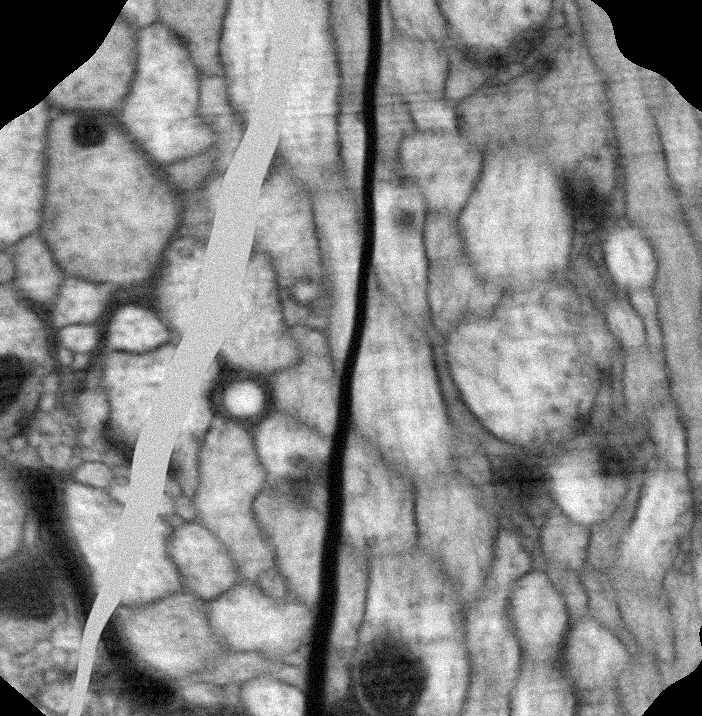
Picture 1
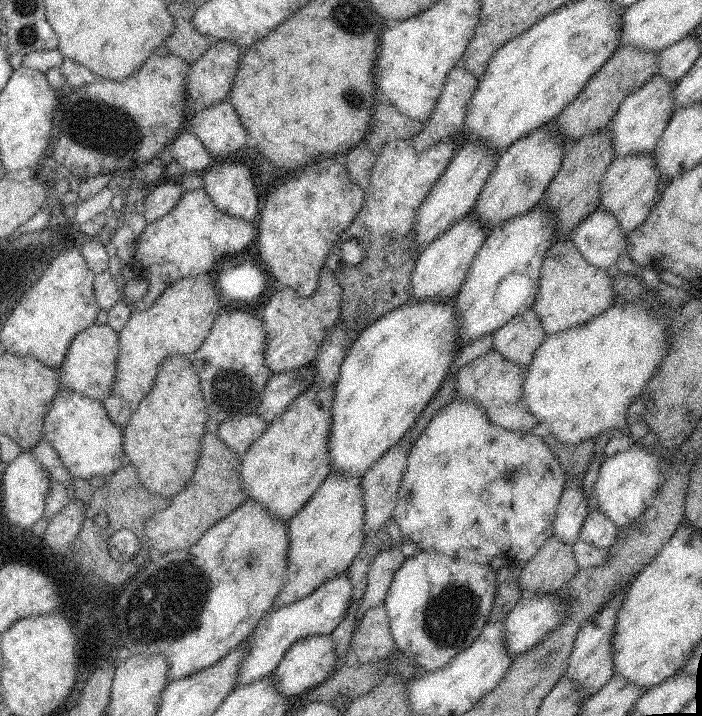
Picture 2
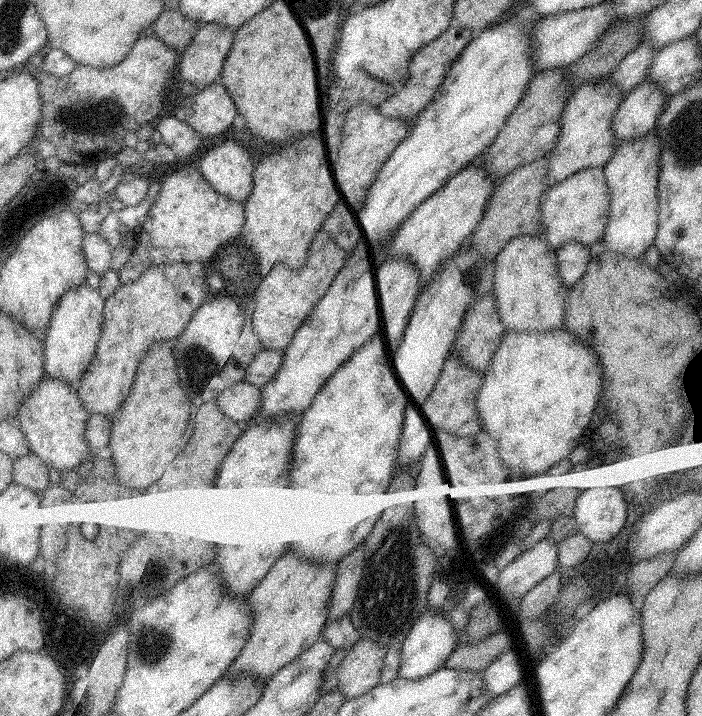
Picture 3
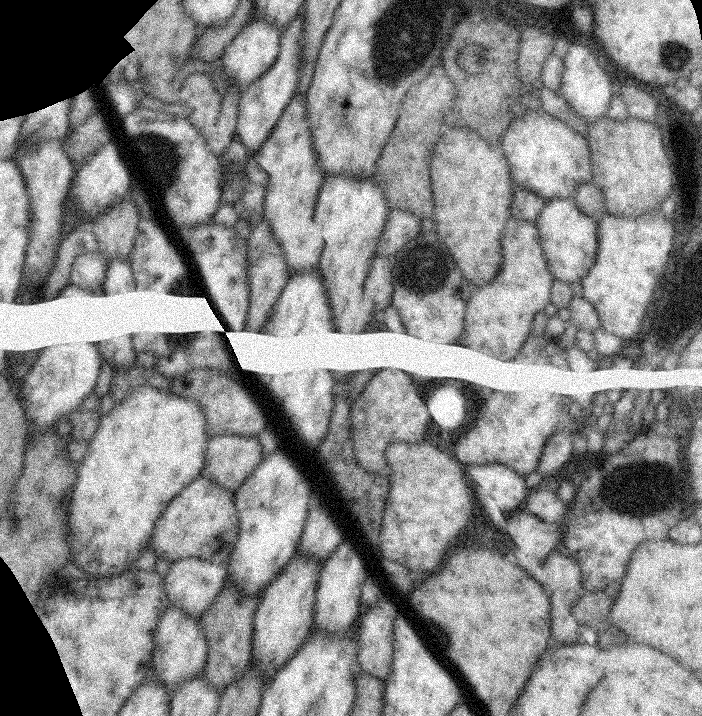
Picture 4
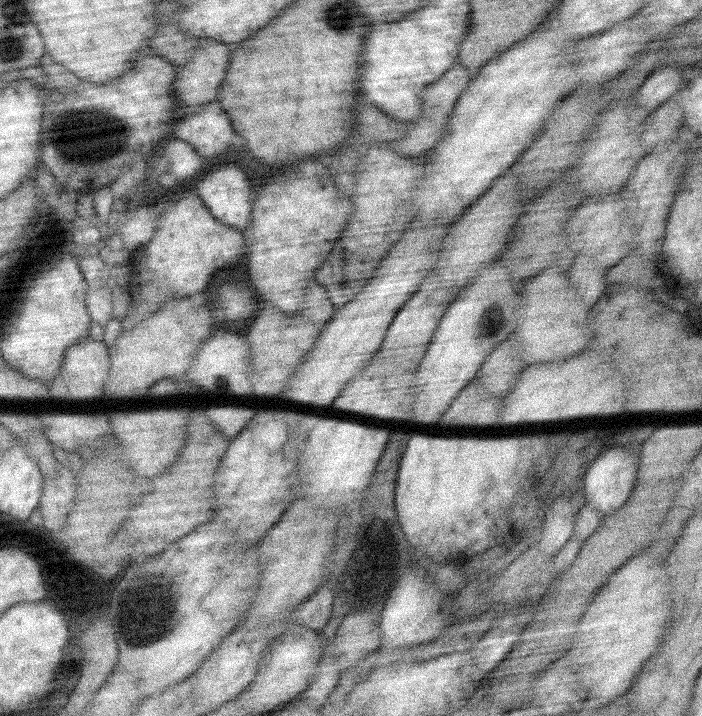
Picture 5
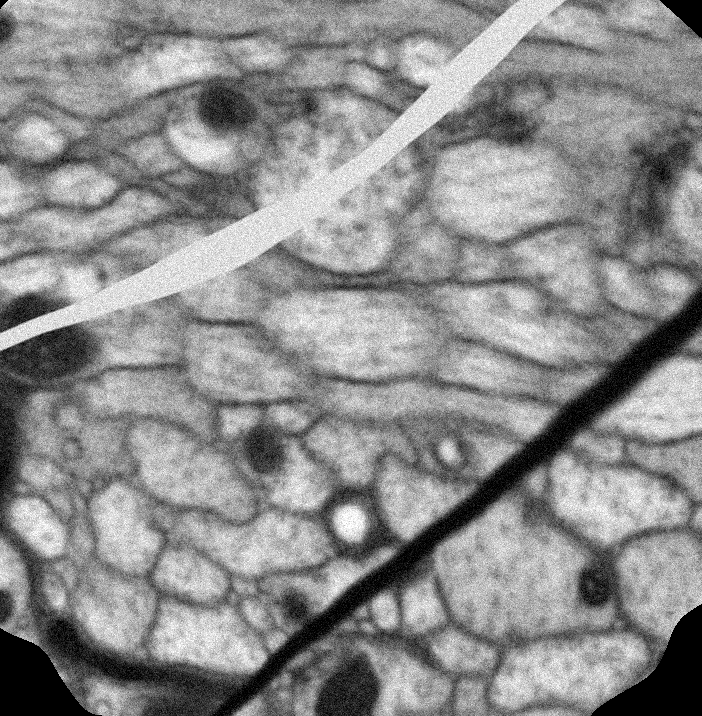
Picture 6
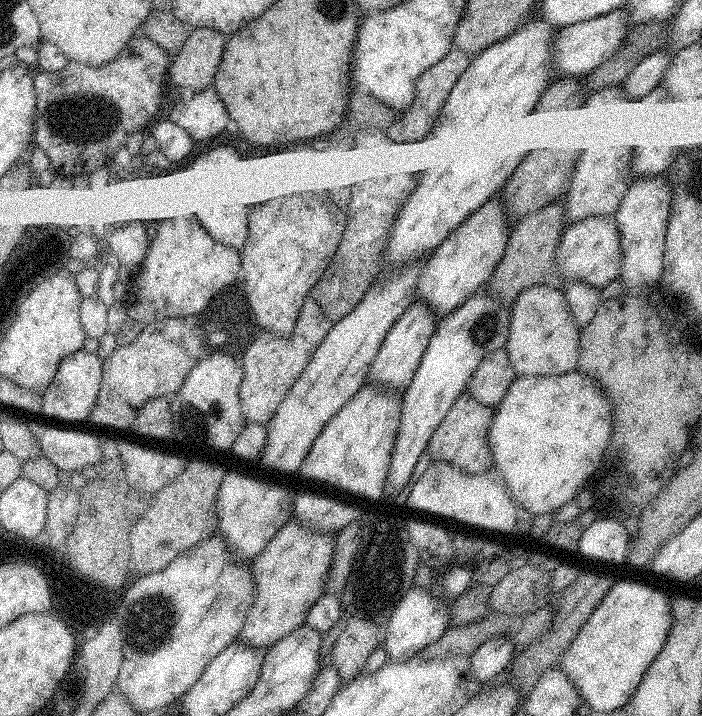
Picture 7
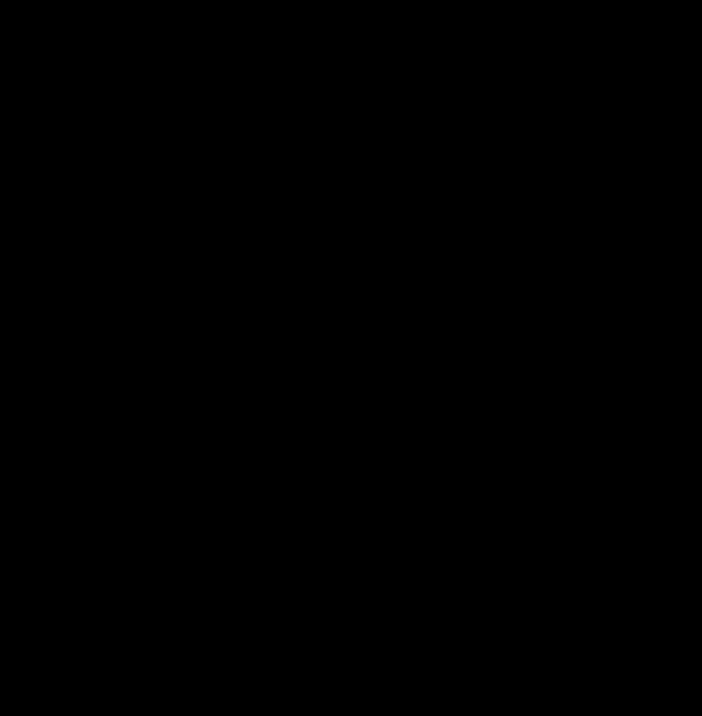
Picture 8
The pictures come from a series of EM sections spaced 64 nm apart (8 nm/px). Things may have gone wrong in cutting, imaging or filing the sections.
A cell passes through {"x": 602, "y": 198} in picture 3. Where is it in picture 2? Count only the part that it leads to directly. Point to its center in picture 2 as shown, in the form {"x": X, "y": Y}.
{"x": 629, "y": 188}

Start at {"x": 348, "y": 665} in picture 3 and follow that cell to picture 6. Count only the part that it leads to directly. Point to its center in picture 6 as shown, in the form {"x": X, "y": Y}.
{"x": 149, "y": 153}

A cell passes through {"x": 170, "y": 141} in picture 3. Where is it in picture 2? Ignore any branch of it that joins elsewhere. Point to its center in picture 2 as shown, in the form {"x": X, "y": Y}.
{"x": 188, "y": 151}

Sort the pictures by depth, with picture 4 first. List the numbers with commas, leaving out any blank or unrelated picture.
4, 2, 6, 1, 5, 7, 3

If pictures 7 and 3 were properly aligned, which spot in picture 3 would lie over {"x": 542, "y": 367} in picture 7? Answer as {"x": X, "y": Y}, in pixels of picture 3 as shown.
{"x": 537, "y": 318}

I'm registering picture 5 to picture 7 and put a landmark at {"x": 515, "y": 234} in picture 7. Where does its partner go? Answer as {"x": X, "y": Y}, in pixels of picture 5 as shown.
{"x": 516, "y": 224}

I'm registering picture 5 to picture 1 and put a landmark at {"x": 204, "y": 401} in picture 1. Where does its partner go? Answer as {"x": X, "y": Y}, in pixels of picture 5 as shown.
{"x": 207, "y": 272}

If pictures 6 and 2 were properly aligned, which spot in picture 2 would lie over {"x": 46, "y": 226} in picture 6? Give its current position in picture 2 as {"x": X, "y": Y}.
{"x": 244, "y": 669}

